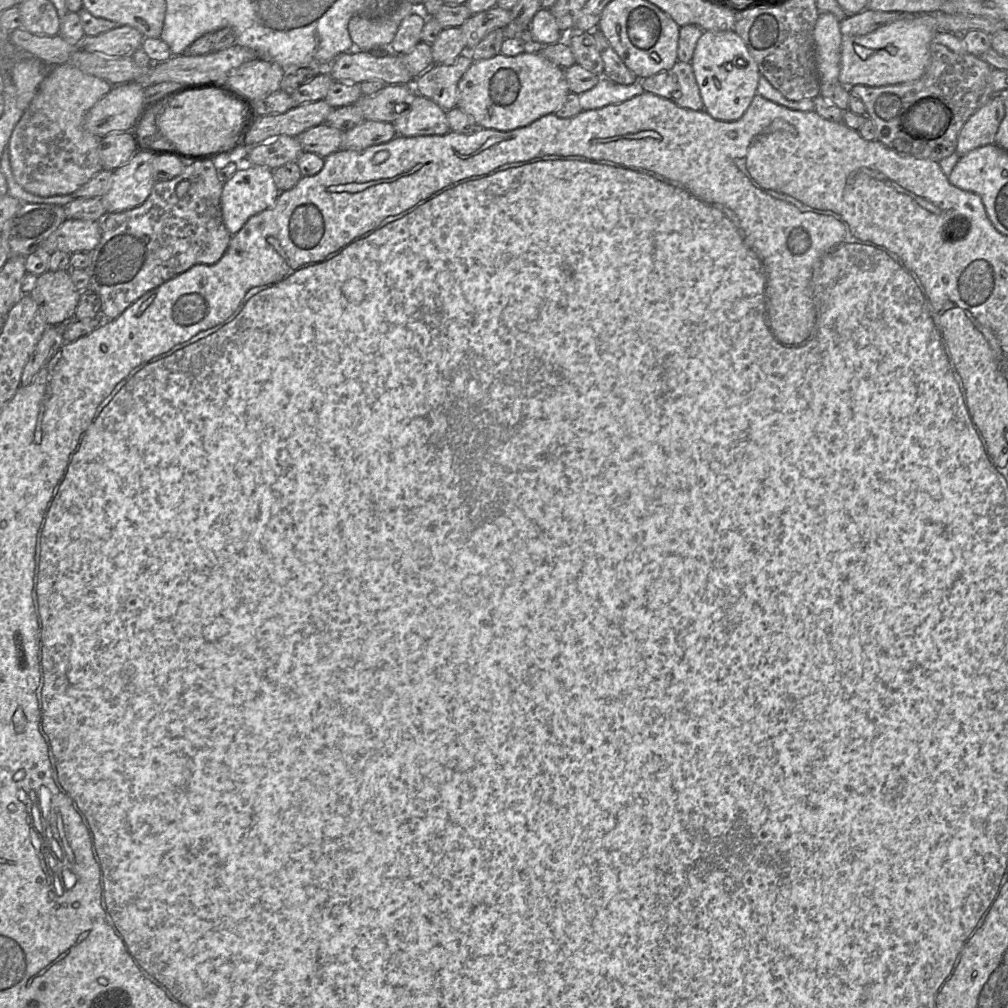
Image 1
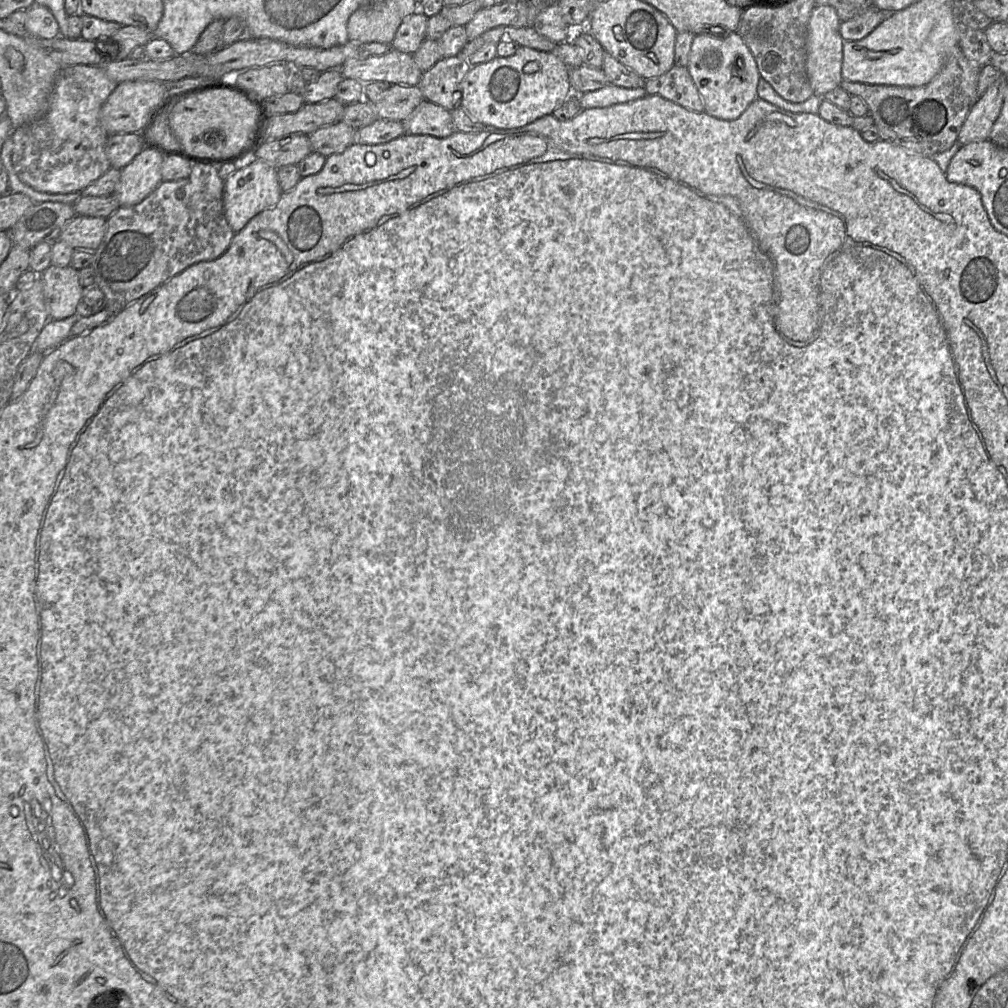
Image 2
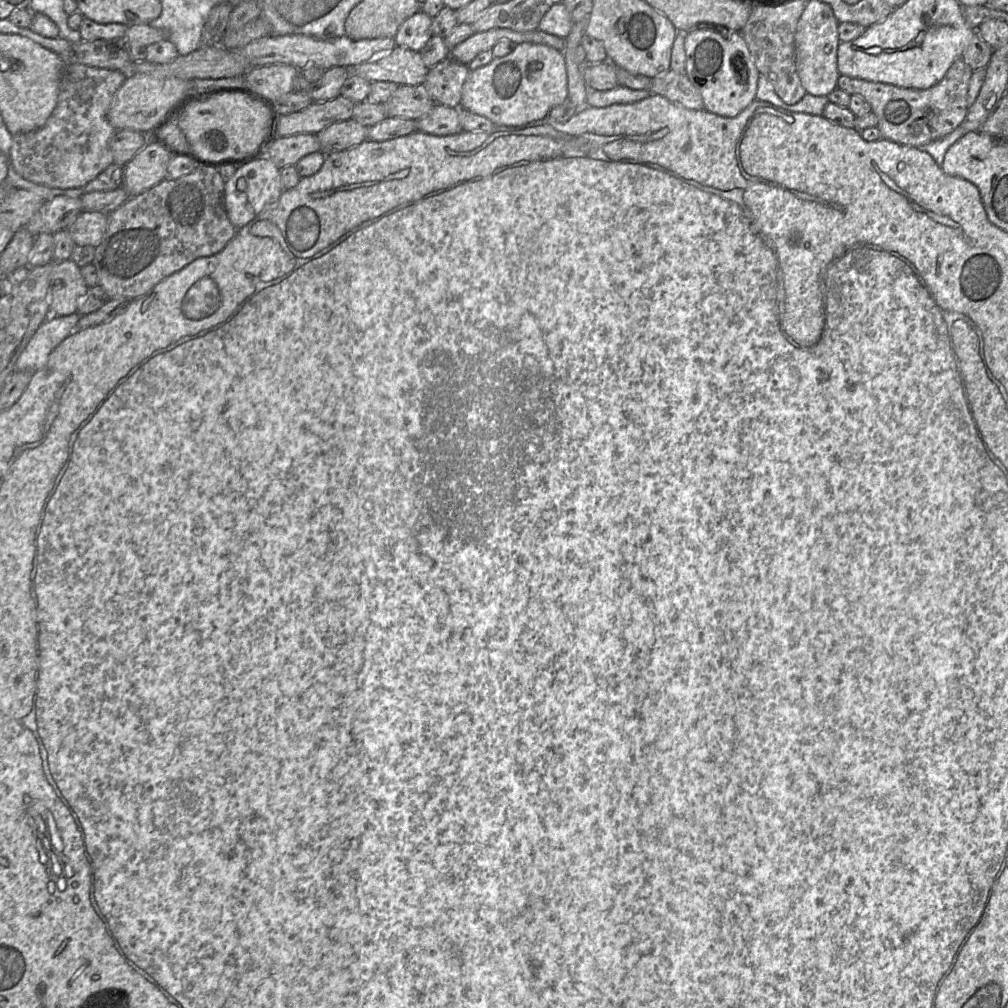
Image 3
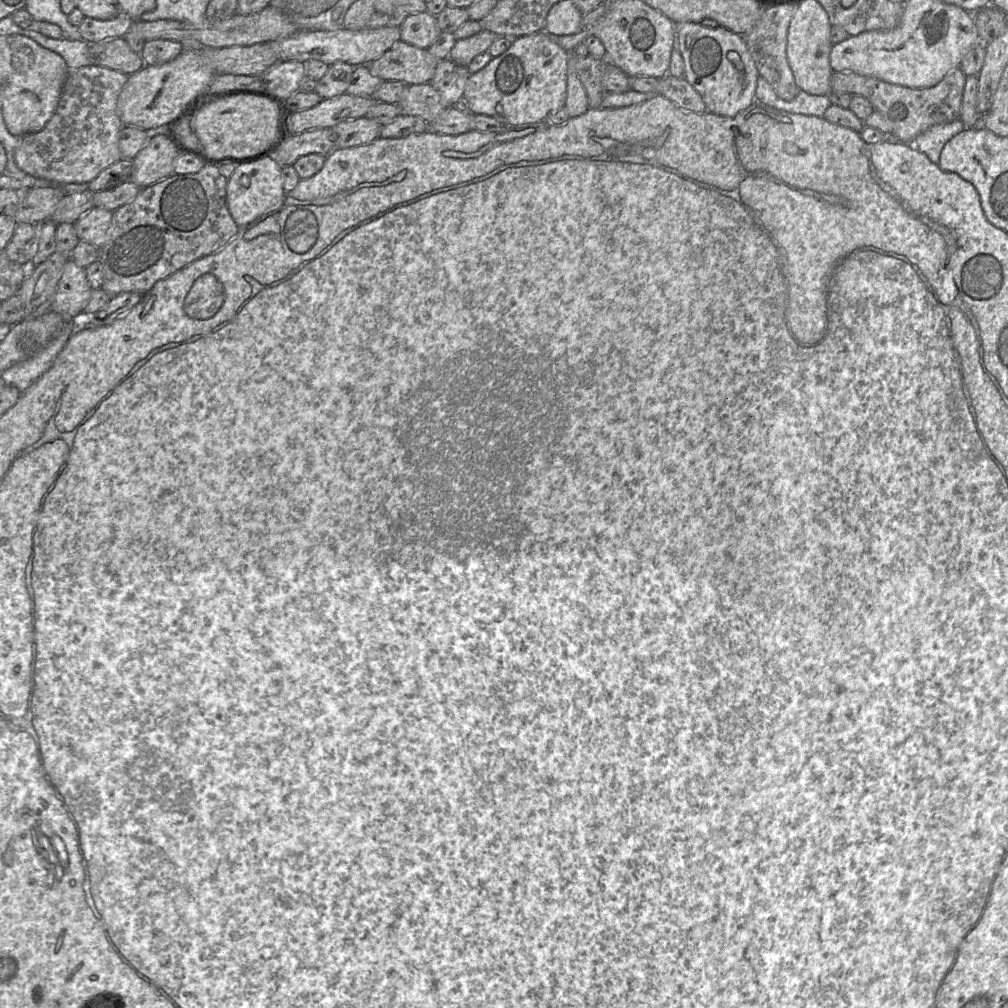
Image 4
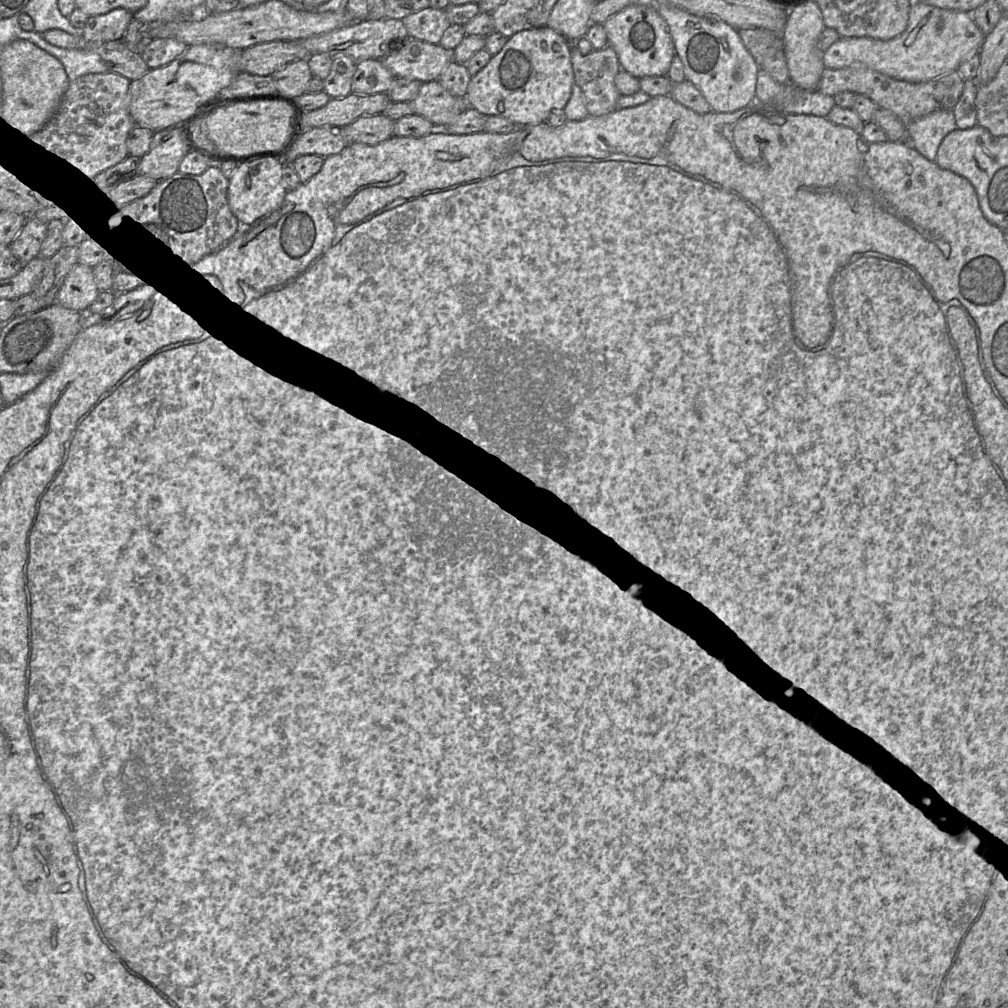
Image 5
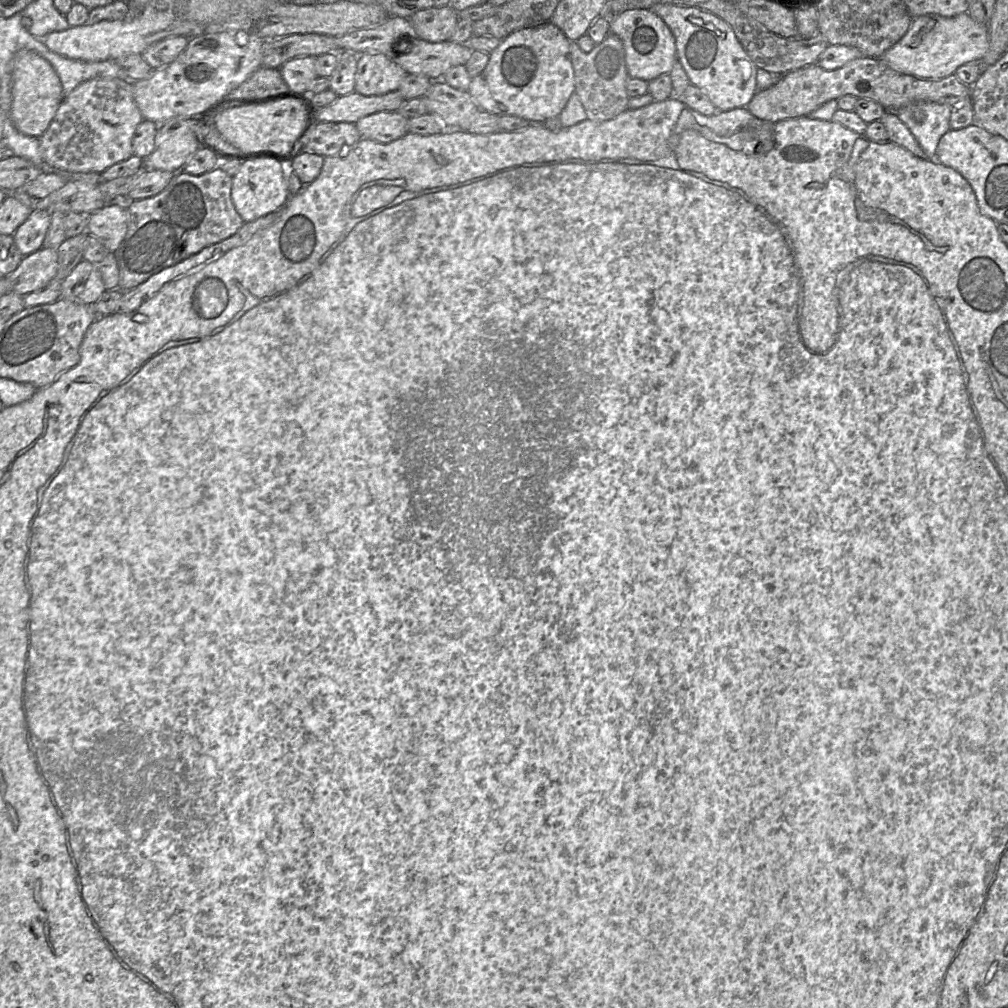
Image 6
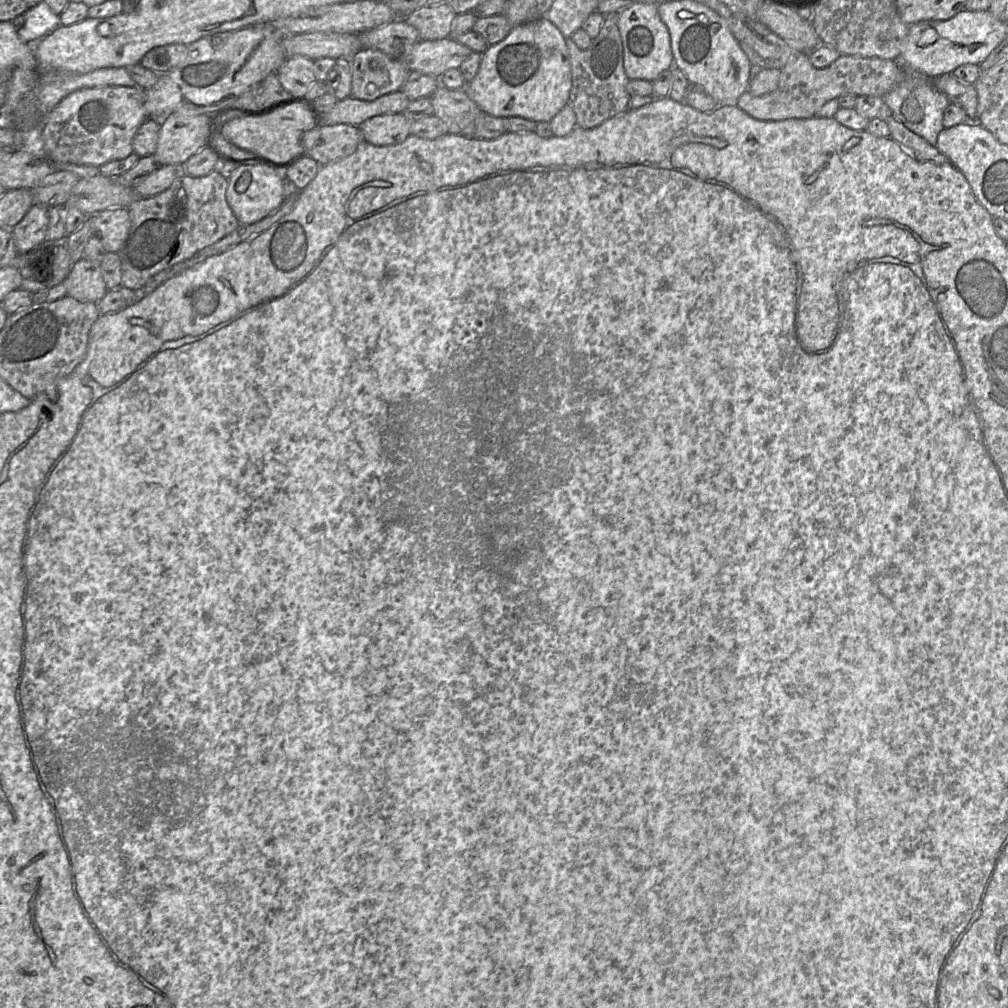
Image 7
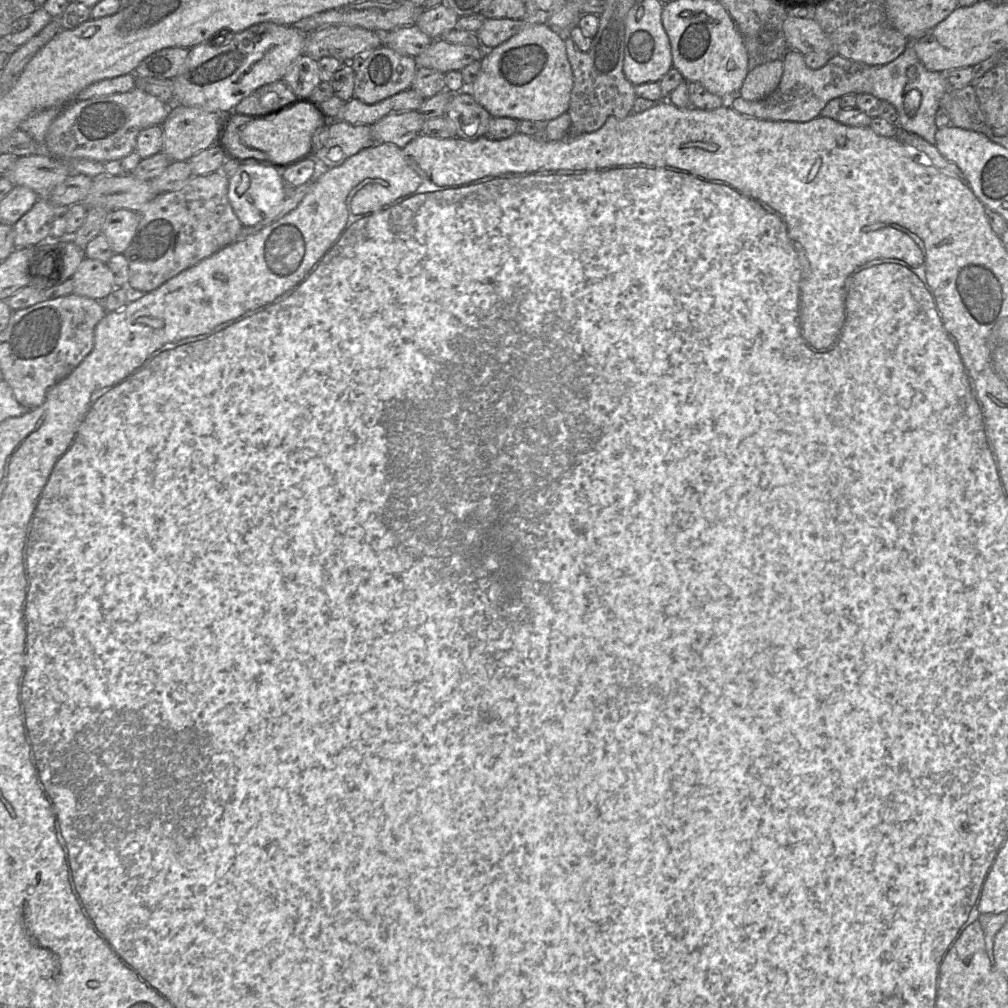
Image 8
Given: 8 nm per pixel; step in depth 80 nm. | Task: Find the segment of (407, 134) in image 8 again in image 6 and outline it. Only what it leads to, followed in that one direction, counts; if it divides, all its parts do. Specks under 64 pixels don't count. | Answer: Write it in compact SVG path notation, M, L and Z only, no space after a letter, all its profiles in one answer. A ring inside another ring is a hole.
M397 111L377 112L355 123L361 138L379 143L390 143L407 133L407 121Z

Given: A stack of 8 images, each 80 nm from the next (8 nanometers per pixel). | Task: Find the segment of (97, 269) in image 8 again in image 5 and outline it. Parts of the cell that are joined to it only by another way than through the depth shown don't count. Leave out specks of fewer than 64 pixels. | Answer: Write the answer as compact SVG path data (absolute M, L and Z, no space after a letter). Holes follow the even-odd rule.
M76 263L65 277L57 293L56 303L68 309L88 313L88 308L99 292L93 267Z

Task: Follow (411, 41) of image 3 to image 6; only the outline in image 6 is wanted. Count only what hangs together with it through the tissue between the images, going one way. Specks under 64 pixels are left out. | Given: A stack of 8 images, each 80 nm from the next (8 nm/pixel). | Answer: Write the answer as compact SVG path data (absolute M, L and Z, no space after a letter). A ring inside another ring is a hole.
M450 5L430 7L409 18L418 39L431 43L450 40L459 20L458 12Z

